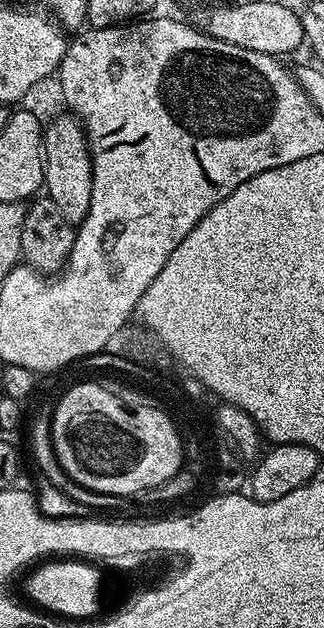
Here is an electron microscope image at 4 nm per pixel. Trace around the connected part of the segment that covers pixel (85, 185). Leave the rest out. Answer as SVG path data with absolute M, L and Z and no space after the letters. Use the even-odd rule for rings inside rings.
M63 113L51 124L44 128L44 185L43 190L47 198L58 205L60 212L66 216L66 221L78 225L86 217L90 209L90 197L92 196L92 150L88 147L88 136L84 133L84 126L80 120L71 113Z

